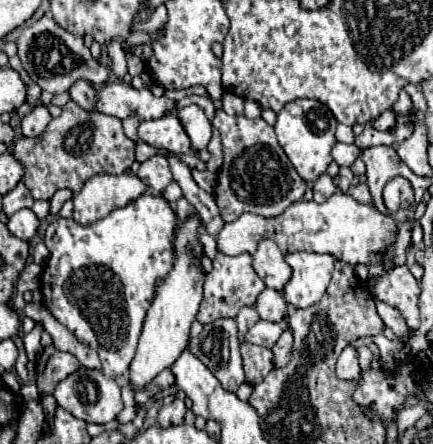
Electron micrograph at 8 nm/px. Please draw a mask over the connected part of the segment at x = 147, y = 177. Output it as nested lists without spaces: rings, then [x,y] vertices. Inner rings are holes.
[[[153,155],[151,159],[147,159],[145,163],[141,163],[139,171],[137,171],[137,177],[155,193],[159,195],[171,181],[173,181],[173,175],[171,175],[171,169],[169,169],[169,163],[163,155]]]

